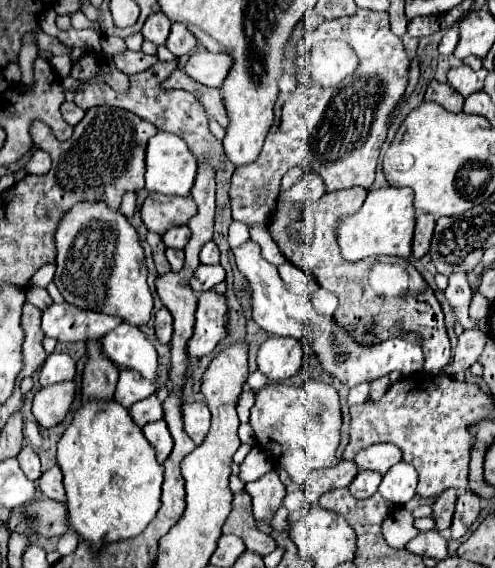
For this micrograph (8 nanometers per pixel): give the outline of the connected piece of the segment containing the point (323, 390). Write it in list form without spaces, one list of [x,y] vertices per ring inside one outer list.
[[[318,382],[316,388],[316,408],[308,398],[304,386],[288,386],[288,384],[270,384],[262,388],[256,396],[256,404],[250,408],[250,426],[254,428],[254,436],[266,452],[272,454],[278,468],[286,470],[296,484],[302,484],[310,470],[328,468],[338,462],[336,450],[340,446],[340,428],[342,428],[342,412],[340,412],[340,396],[334,386]]]

